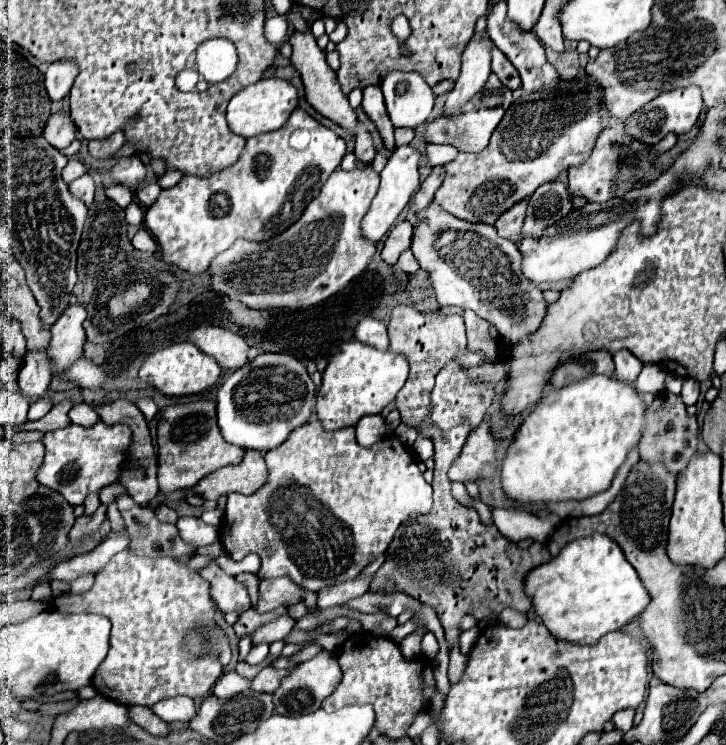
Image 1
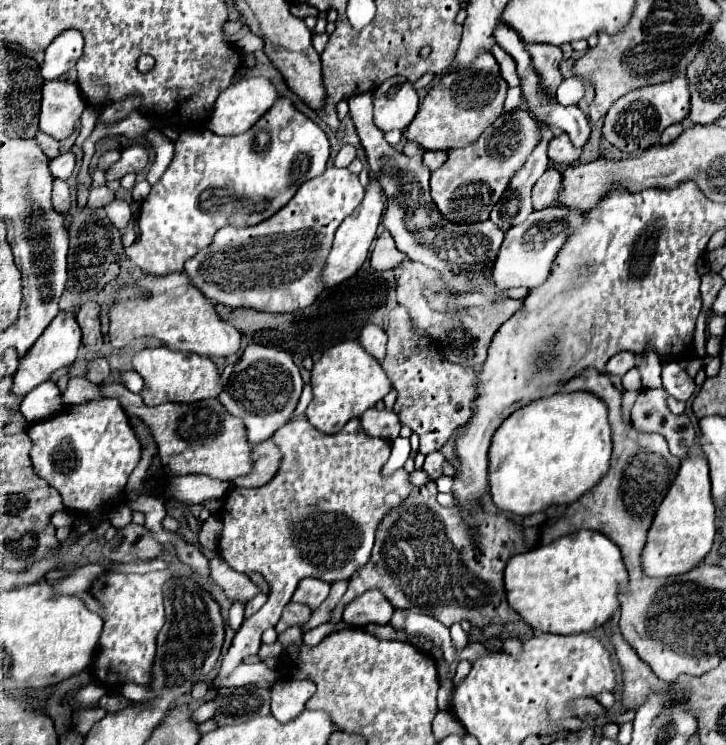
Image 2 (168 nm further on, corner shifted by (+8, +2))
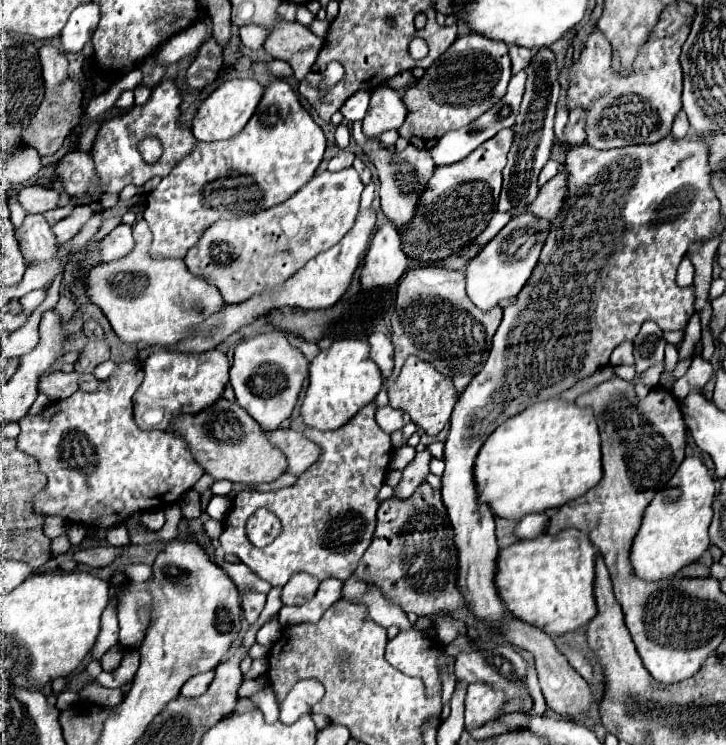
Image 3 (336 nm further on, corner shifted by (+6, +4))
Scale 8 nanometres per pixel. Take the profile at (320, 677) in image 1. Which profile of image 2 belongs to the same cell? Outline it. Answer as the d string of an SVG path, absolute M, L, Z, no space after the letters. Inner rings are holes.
M283 680L271 686L271 714L279 722L289 722L305 710L305 702L315 694L313 680Z

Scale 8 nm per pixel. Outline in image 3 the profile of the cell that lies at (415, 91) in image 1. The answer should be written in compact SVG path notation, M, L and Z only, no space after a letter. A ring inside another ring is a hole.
M379 86L371 92L371 104L363 118L363 132L369 136L381 136L385 130L399 128L405 122L407 106L403 94L389 86Z

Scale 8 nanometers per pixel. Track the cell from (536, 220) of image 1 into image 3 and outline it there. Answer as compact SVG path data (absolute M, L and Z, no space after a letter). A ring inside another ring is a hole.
M549 160L547 164L545 164L545 168L541 170L541 176L539 176L539 186L543 186L543 184L547 184L555 174L559 174L561 170L565 170L565 166L563 164L559 164L559 162L555 162L555 160Z

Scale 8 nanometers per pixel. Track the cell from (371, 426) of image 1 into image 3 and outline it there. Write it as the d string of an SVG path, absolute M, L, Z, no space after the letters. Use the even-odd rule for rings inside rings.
M385 406L385 408L377 408L377 424L381 426L381 430L385 430L387 434L395 432L395 430L401 430L403 424L409 422L409 416L405 416L405 412L401 410L395 410L391 406Z

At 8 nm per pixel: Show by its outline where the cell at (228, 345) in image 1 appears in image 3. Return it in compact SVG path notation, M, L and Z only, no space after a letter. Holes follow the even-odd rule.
M144 219L135 222L132 230L137 248L131 256L95 266L87 276L85 290L91 302L103 310L121 342L175 348L181 340L191 338L207 318L225 308L223 296L217 288L193 276L181 258L151 260L151 232Z

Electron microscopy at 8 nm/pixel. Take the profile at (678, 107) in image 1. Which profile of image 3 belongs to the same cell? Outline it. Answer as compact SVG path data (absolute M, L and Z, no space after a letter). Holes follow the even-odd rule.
M679 4L677 8L665 8L661 14L661 24L657 24L657 32L649 38L649 44L645 44L645 52L637 58L637 68L629 76L621 76L619 72L613 72L612 48L609 42L605 42L605 36L597 32L597 28L589 34L589 40L585 48L581 50L581 58L571 66L571 88L567 94L567 106L585 106L589 110L587 116L587 144L597 150L609 150L609 148L621 148L631 144L655 144L669 136L675 116L681 112L681 90L683 90L683 72L679 64L681 46L689 36L691 28L691 16L693 8L689 4Z

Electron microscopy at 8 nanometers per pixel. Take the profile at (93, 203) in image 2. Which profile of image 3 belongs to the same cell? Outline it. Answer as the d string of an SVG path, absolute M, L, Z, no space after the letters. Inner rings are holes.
M89 204L77 206L67 218L59 220L59 222L53 226L53 232L55 232L55 236L57 236L57 242L63 244L63 242L71 240L71 238L83 228L83 224L89 220L89 216L93 216L93 214L95 214L95 212L93 212L93 208L91 208Z

